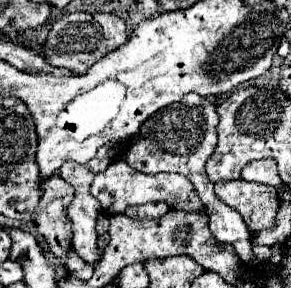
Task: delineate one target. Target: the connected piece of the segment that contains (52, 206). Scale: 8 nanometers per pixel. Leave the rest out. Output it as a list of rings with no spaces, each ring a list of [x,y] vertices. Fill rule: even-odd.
[[[59,176],[43,180],[41,202],[33,214],[37,230],[45,236],[51,246],[51,252],[65,262],[67,246],[71,246],[71,224],[65,214],[65,208],[73,200],[73,188]]]

